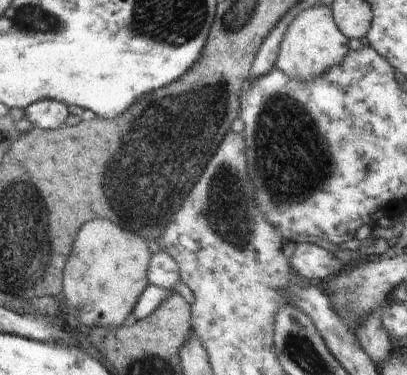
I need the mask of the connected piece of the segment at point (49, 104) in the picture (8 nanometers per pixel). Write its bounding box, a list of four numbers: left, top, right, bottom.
[25,99,69,130]

